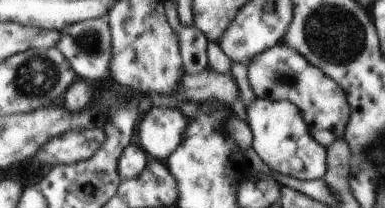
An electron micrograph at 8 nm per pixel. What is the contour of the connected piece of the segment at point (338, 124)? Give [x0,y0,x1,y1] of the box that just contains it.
[247,42,349,146]

